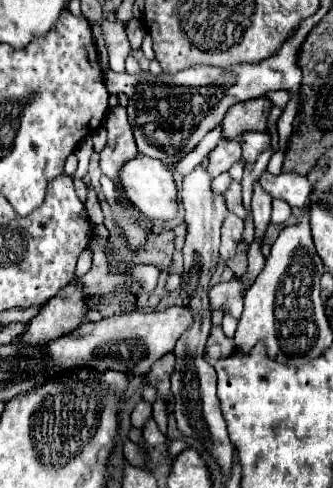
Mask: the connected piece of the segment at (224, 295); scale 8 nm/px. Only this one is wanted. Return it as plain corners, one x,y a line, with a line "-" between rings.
234,278
230,282
220,282
210,288
210,310
228,310
230,316
240,320
242,316
242,300
244,300
244,282
240,278

